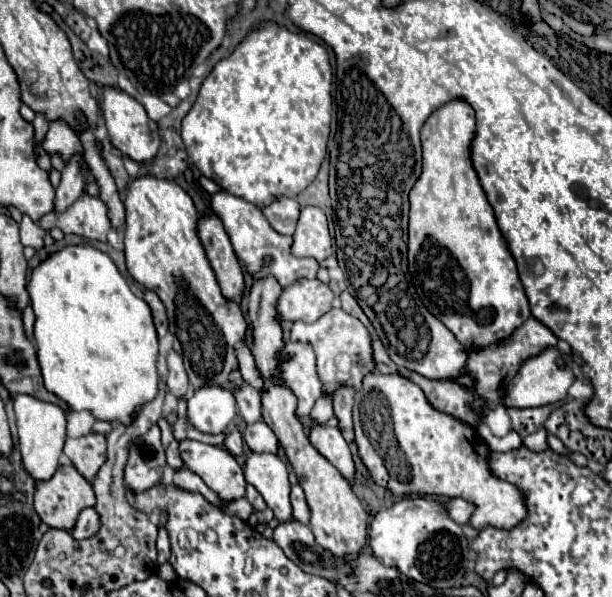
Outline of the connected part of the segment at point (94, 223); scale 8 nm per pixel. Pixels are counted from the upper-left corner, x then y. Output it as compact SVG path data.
M88 193L80 195L78 201L64 213L48 213L38 225L46 231L60 227L66 235L80 235L96 241L106 241L106 235L112 227L106 203Z

